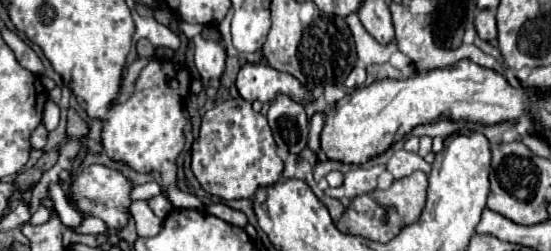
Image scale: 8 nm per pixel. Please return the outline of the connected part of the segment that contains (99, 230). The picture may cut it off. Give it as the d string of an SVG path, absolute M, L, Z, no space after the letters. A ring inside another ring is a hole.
M89 216L89 218L81 224L81 228L79 228L77 232L81 232L81 234L103 234L103 232L107 232L107 224L105 224L101 218Z

